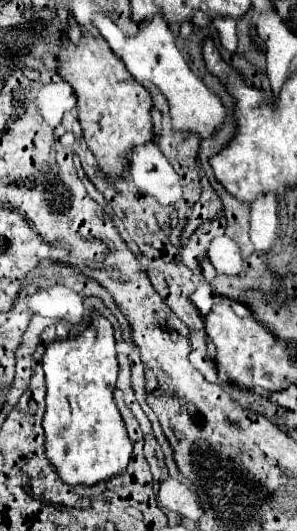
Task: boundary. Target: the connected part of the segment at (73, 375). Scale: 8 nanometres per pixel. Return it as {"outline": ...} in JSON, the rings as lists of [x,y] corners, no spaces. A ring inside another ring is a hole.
{"outline":[[[92,314],[90,326],[76,338],[48,344],[42,368],[46,374],[46,412],[42,428],[46,434],[44,454],[62,482],[94,486],[124,474],[132,458],[132,442],[114,402],[118,360],[112,324]]]}

